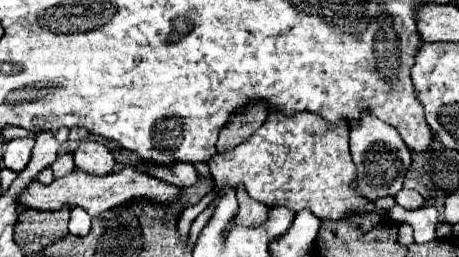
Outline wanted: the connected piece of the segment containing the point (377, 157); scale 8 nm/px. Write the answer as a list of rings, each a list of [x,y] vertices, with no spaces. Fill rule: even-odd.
[[[362,110],[360,118],[350,122],[350,152],[358,170],[356,186],[362,196],[374,202],[382,196],[394,196],[402,188],[412,152],[408,150],[408,146],[404,146],[398,130],[380,122],[370,110]]]

